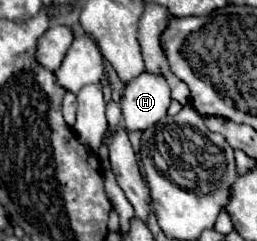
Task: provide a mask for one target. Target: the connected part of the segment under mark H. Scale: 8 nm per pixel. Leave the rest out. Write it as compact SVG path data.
M141 73L133 79L121 99L125 131L145 131L167 115L171 103L169 85L161 75Z

